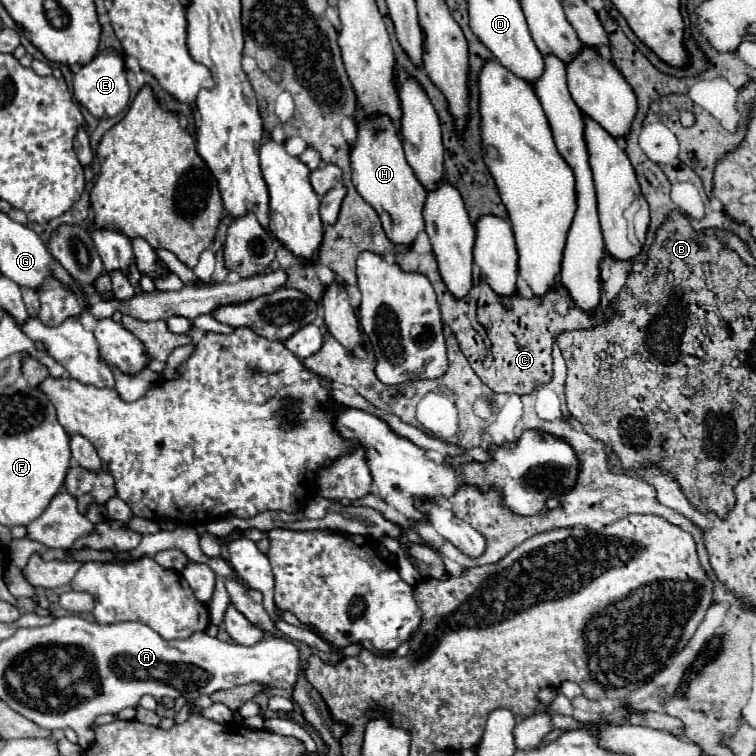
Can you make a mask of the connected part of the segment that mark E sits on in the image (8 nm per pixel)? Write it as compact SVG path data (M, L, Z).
M107 48L99 52L89 64L81 66L73 76L73 96L95 118L113 118L129 104L129 85L123 54Z

